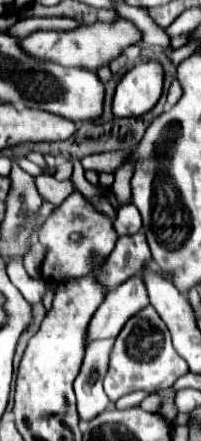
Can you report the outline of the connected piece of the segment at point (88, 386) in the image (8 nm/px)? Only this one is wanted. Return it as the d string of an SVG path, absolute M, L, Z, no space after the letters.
M99 340L87 346L81 372L75 378L75 386L73 386L77 396L77 412L83 422L91 422L109 406L109 398L103 392L101 382L107 372L111 348L113 348L113 340Z

